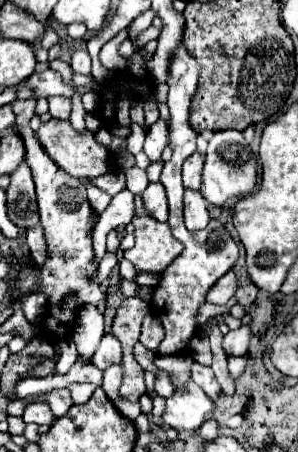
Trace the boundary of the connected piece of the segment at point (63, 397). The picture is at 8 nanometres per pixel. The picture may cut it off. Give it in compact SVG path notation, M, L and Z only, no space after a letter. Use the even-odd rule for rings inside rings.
M64 388L64 390L52 390L52 392L44 394L44 398L42 398L42 394L38 394L36 402L46 402L52 408L52 412L56 414L56 418L60 418L72 406L72 396L70 396L70 390Z

